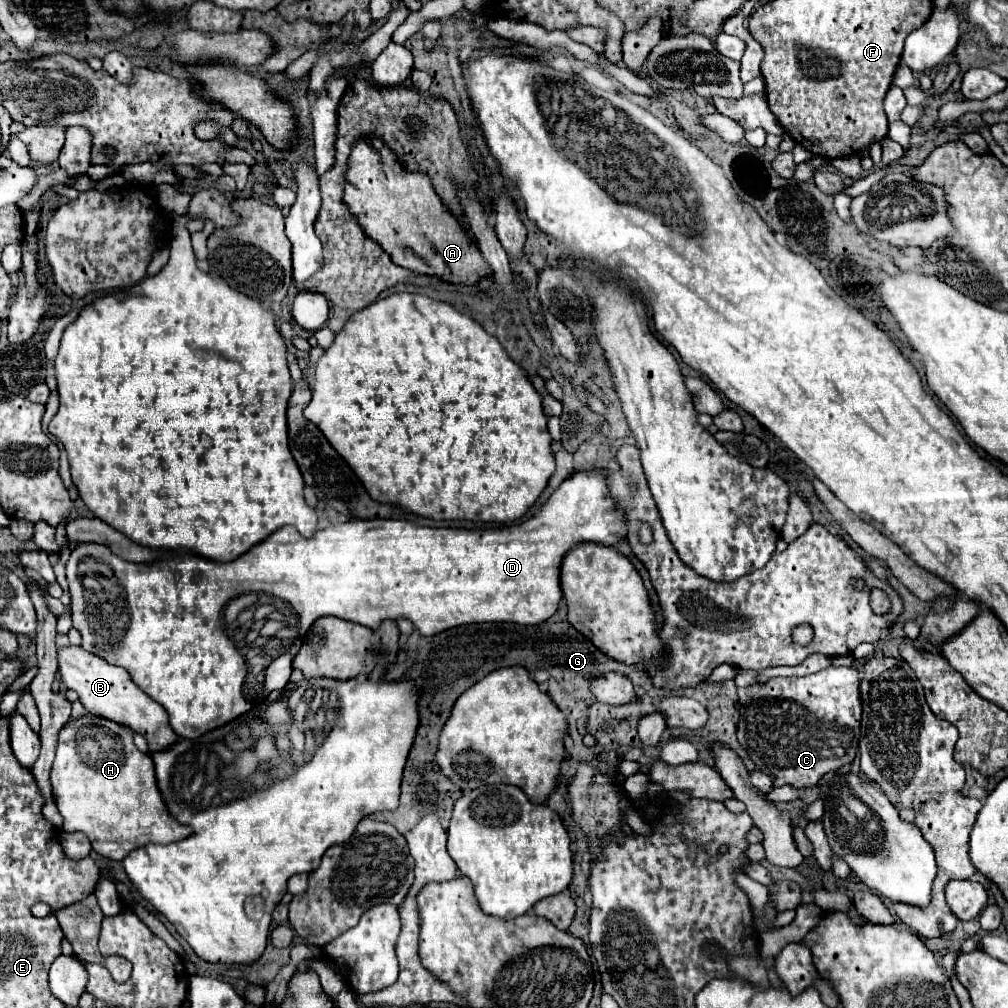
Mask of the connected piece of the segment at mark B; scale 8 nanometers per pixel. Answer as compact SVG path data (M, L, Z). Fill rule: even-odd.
M73 645L59 647L57 661L59 661L61 681L65 683L65 687L73 689L79 695L79 701L91 715L101 715L105 719L127 725L133 731L145 735L145 739L149 743L149 751L161 751L161 749L173 745L175 739L179 739L169 725L167 711L159 703L149 699L133 683L131 675L123 667L105 663L105 659L85 651L83 647L73 647Z

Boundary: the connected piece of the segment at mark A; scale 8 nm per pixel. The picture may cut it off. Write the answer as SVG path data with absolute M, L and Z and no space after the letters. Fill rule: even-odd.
M359 141L349 157L349 173L345 183L345 195L343 201L349 205L353 215L359 219L365 235L381 243L381 247L391 255L393 263L405 269L411 269L415 273L423 275L437 275L443 281L461 283L461 285L477 285L481 277L491 275L489 267L485 265L485 259L481 257L477 245L471 241L471 237L459 227L455 217L443 207L441 199L431 187L431 181L427 175L419 173L407 173L395 159L395 153L385 145L377 143L371 145L369 141Z

